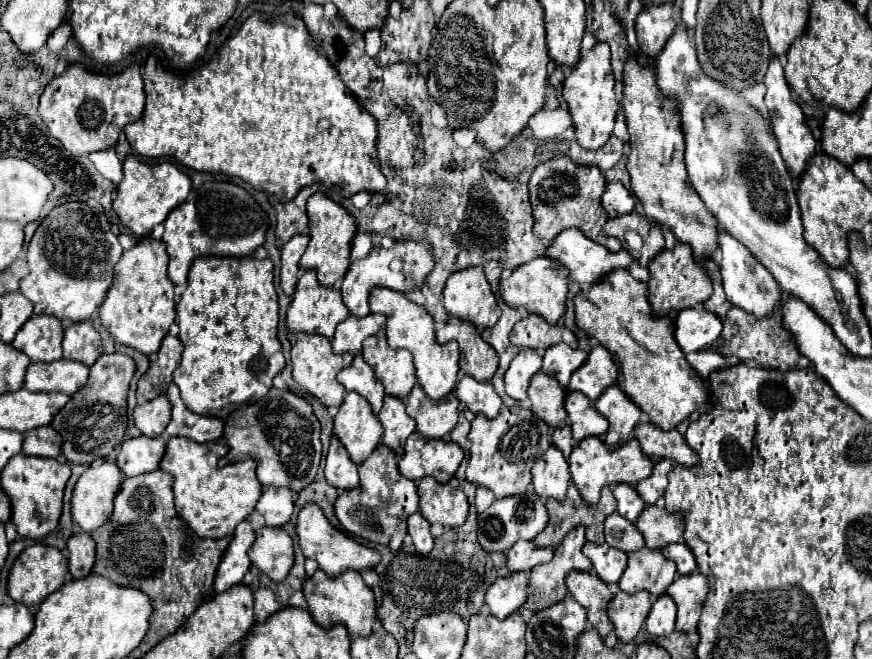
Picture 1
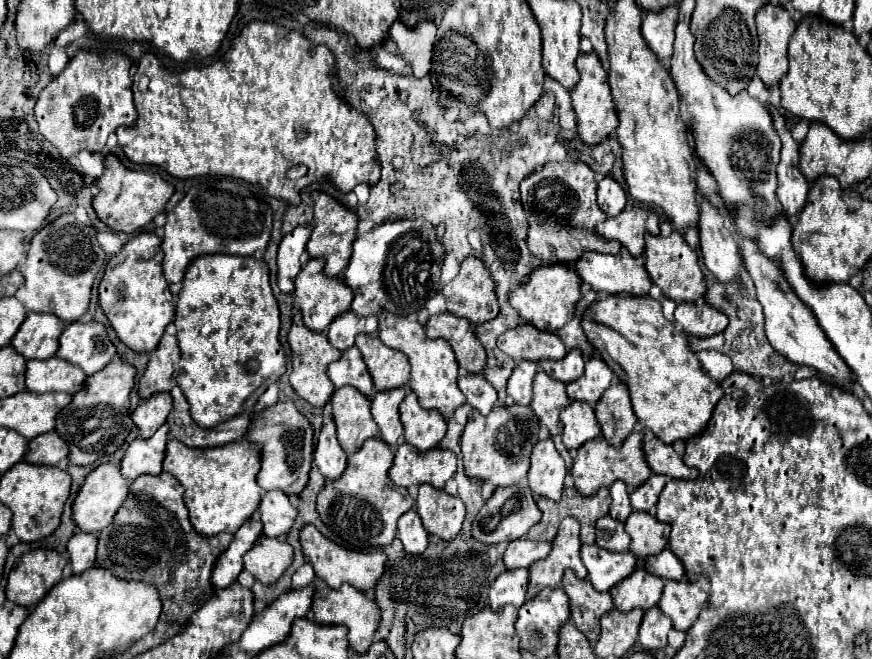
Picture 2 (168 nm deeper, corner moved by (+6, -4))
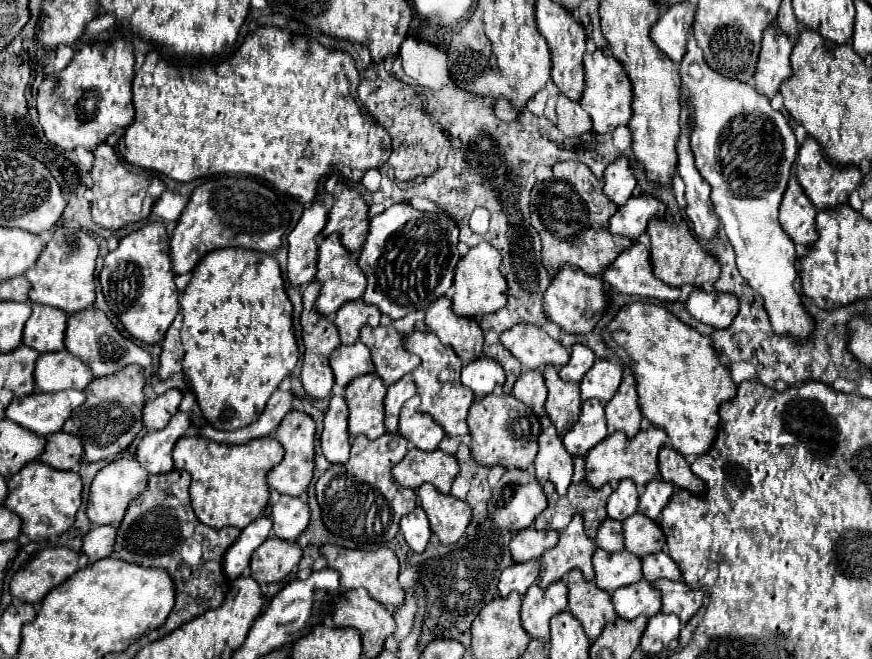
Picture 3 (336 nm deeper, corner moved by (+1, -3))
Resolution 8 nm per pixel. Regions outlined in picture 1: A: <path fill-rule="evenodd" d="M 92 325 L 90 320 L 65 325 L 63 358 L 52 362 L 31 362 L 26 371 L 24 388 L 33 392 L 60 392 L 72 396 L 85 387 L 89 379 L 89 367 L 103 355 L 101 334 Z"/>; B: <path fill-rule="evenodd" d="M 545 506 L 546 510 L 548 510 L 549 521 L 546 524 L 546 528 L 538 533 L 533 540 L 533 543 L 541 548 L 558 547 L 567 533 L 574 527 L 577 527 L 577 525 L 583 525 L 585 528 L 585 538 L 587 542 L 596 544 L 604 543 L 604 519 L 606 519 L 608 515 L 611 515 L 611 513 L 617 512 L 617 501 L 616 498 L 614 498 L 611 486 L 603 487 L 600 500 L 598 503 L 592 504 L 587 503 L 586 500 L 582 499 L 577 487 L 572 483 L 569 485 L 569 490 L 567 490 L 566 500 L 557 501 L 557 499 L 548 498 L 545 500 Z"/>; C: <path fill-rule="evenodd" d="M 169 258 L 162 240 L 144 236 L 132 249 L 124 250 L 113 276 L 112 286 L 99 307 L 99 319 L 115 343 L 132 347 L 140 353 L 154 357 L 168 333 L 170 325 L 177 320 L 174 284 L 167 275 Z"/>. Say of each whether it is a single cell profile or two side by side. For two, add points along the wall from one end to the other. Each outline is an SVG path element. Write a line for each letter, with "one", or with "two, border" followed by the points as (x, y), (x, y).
A: two, border (63, 358), (77, 360), (88, 368)
B: one
C: one

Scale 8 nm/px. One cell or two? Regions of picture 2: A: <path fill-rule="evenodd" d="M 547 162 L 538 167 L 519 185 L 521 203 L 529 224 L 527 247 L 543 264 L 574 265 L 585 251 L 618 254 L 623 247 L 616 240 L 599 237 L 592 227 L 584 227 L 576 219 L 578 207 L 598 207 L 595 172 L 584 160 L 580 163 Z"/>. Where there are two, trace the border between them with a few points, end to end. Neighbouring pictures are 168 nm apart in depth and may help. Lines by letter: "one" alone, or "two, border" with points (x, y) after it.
A: one

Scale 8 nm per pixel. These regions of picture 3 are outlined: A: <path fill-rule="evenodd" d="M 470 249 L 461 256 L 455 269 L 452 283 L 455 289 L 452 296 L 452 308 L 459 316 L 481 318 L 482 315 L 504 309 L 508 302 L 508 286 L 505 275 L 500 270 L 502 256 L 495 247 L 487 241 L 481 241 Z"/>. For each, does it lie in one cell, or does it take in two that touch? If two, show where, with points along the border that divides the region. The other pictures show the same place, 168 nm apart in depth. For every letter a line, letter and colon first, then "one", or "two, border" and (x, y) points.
A: one

